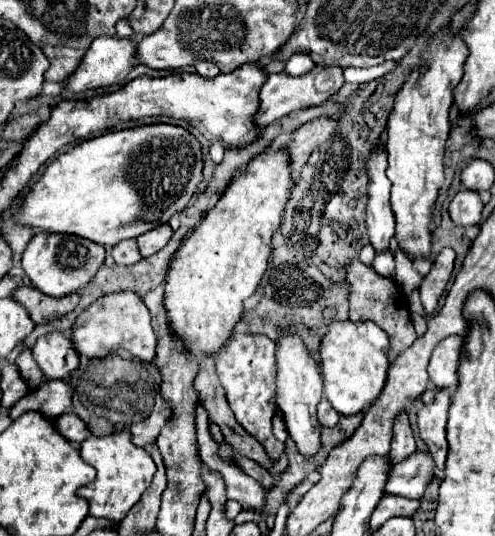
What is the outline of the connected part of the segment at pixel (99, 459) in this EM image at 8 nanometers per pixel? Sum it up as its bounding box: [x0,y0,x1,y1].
[77,430,155,520]

